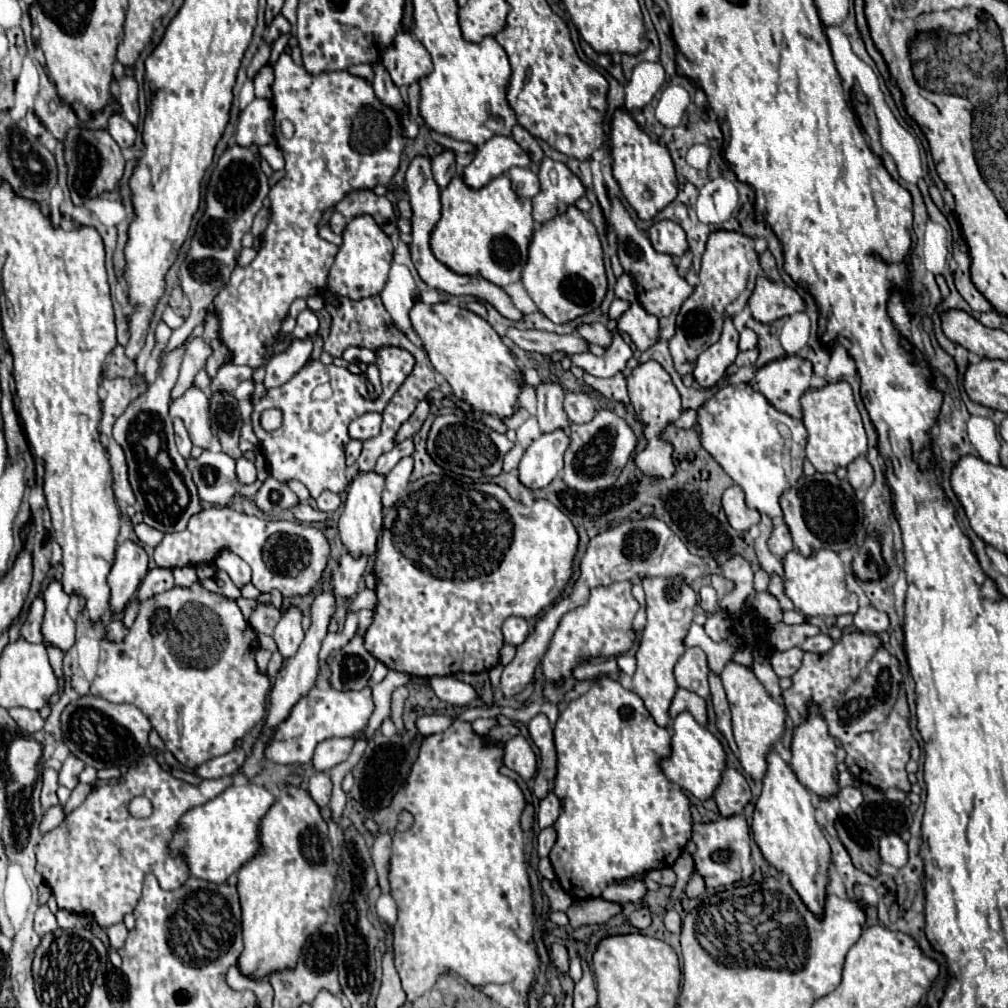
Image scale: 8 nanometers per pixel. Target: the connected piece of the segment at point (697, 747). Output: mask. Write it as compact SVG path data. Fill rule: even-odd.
M681 712L671 722L671 730L673 730L671 754L661 758L659 762L663 774L699 800L713 796L713 790L717 788L721 780L721 772L725 768L725 752L723 752L721 742L705 726L697 724L689 712Z

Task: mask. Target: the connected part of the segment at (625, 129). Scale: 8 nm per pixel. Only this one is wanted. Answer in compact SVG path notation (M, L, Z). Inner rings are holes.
M617 108L611 118L611 158L613 158L613 176L621 186L623 196L637 212L639 218L653 218L659 210L663 210L677 196L677 178L671 154L665 144L653 142L651 136L639 128L635 118L625 110ZM651 188L653 196L643 198L643 190Z

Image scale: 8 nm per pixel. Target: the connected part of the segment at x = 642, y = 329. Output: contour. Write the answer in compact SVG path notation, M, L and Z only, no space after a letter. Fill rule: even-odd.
M633 302L629 310L623 312L623 316L617 320L617 330L625 332L641 352L653 346L659 338L657 318L651 318L651 314L647 314L639 302Z

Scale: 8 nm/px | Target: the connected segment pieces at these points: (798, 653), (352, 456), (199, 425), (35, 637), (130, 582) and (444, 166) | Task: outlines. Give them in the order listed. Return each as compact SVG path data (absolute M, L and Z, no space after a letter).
M799 646L791 648L791 650L775 650L771 656L771 666L775 670L777 676L793 676L801 662L803 662L803 650Z
M351 440L347 446L345 446L345 456L347 456L347 466L355 464L355 460L359 458L361 454L361 442L359 440Z
M191 386L179 400L171 402L169 406L169 414L185 422L185 428L189 430L193 444L203 450L207 450L207 446L211 446L211 440L213 440L207 408L209 408L207 394L203 394L195 386Z
M35 598L31 604L31 612L25 620L25 624L21 626L21 638L25 638L31 644L39 644L43 640L41 636L41 620L43 620L43 612L45 612L45 604L41 598Z
M129 540L117 546L115 562L107 576L107 584L111 588L109 606L113 614L121 614L127 608L147 570L147 554L141 546Z
M443 150L437 156L431 158L431 166L433 166L433 176L435 182L439 184L439 188L445 188L449 184L449 180L457 174L457 164L455 164L455 152L453 150Z

